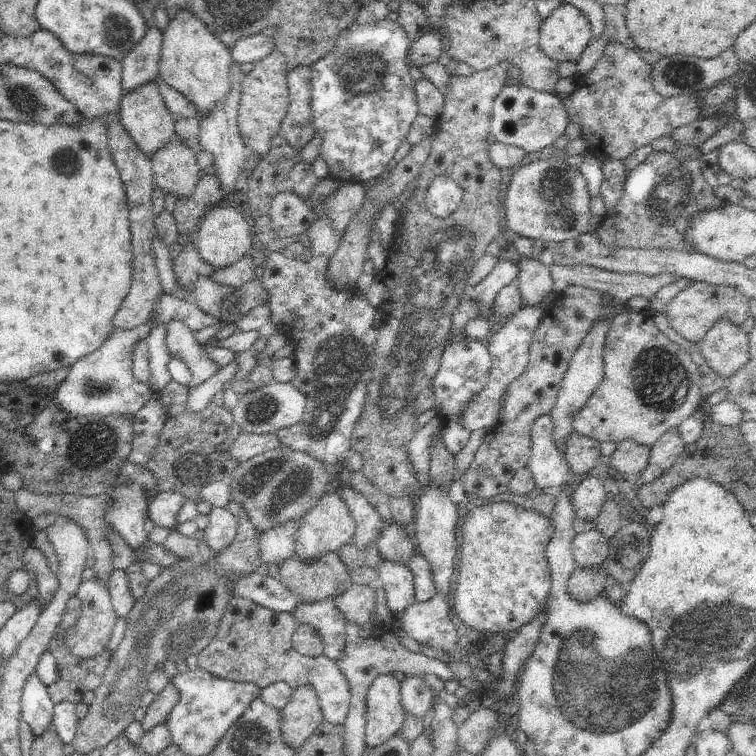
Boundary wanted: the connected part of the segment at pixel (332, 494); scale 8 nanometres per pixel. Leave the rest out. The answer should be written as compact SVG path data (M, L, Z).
M332 488L320 498L320 502L314 506L314 510L310 510L308 515L301 519L296 534L296 557L304 560L304 562L310 562L310 564L319 562L324 554L338 552L344 544L352 543L356 528L356 522L350 516L348 506L346 506L338 491Z

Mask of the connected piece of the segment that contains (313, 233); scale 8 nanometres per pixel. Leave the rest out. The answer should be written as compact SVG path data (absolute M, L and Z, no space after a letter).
M322 214L322 216L318 216L316 222L312 222L312 226L308 227L306 234L313 254L324 254L326 258L330 259L336 254L336 250L342 242L342 236L336 234L332 226L334 226L334 220L328 218L326 214Z

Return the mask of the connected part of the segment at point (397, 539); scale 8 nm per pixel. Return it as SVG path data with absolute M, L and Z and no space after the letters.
M400 524L386 525L377 542L382 561L390 560L408 565L415 556L413 538L409 537L406 528Z

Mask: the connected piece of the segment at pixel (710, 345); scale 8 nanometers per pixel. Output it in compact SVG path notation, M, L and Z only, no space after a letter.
M728 318L716 322L699 345L708 366L722 378L734 376L750 360L749 334Z

